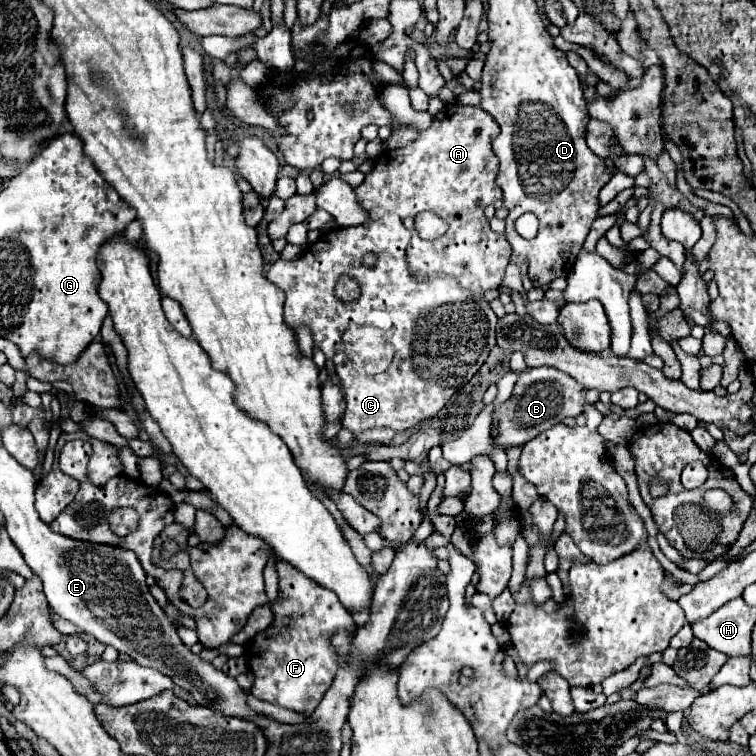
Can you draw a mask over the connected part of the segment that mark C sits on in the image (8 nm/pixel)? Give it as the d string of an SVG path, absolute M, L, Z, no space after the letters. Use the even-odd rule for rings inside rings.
M386 214L382 218L376 218L376 220L368 220L364 224L358 224L358 226L350 226L350 228L332 228L332 230L326 230L320 240L312 246L306 248L306 252L298 258L298 260L292 260L292 262L286 262L286 260L278 260L270 266L268 270L268 280L274 282L278 288L282 288L286 292L286 304L284 304L284 318L286 318L286 324L296 330L298 324L306 324L310 330L312 330L312 336L314 336L314 344L318 348L322 348L322 352L326 354L326 358L334 358L336 356L336 374L340 376L342 380L342 386L344 386L344 394L346 394L346 412L342 416L342 426L348 428L354 436L358 436L362 430L366 428L382 428L382 426L390 426L392 430L396 432L404 432L412 426L416 426L418 422L426 420L426 418L434 418L444 406L446 402L452 398L452 394L456 394L462 386L466 386L466 382L472 380L472 376L480 370L480 366L484 364L484 360L488 358L490 350L494 348L496 344L496 336L494 336L494 330L496 330L496 314L492 312L490 304L486 300L478 300L474 298L468 290L464 290L454 278L450 276L444 276L444 274L432 274L432 276L420 276L420 274L414 274L410 268L408 268L408 260L406 260L406 248L410 244L410 232L402 226L400 218L396 214ZM366 254L374 254L376 256L376 264L372 268L368 268L364 264L364 256ZM340 276L350 276L354 278L358 284L360 284L360 298L356 302L338 302L336 300L336 280Z

